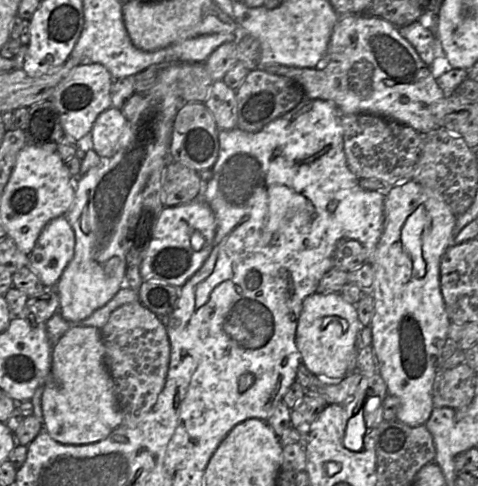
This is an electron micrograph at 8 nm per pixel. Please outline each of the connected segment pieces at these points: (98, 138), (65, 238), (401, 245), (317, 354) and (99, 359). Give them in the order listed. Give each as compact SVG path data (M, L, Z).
M110 107L103 111L93 124L93 150L101 158L113 156L121 145L121 139L126 129L126 117L122 109Z
M66 215L51 220L29 254L29 267L45 287L54 287L74 256L75 233Z
M413 179L393 185L384 195L384 224L371 263L374 281L371 291L368 291L374 299L374 315L370 323L371 346L377 361L377 372L387 384L389 395L400 399L397 420L411 427L425 425L434 408L432 385L442 361L440 352L451 323L440 288L440 261L452 244L456 217L442 196Z
M315 292L305 298L296 330L296 345L301 354L301 363L317 377L324 377L329 383L338 383L348 374L348 366L356 361L361 346L361 323L356 305L346 302L338 293Z
M72 324L52 346L50 374L41 397L44 430L61 444L85 445L107 438L124 420L105 362L102 330Z

